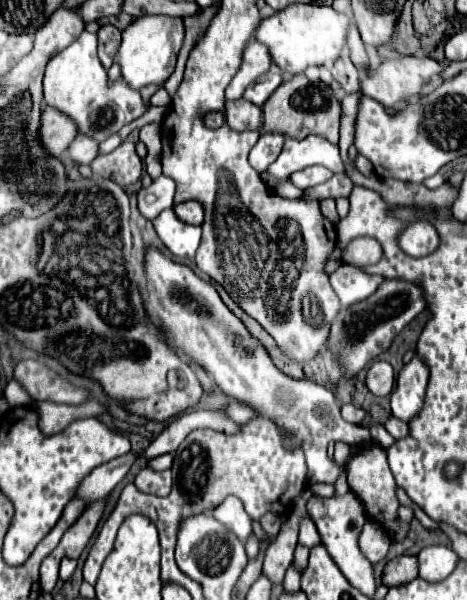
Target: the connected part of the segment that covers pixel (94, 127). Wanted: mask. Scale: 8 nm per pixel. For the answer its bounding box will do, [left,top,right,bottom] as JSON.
[44,30,146,142]

